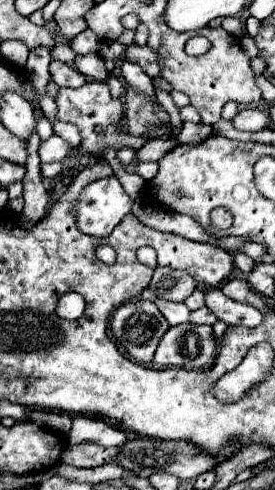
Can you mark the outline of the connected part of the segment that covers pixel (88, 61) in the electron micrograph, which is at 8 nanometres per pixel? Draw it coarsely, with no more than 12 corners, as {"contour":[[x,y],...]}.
{"contour":[[99,53],[77,55],[75,67],[93,81],[107,81],[109,73]]}

